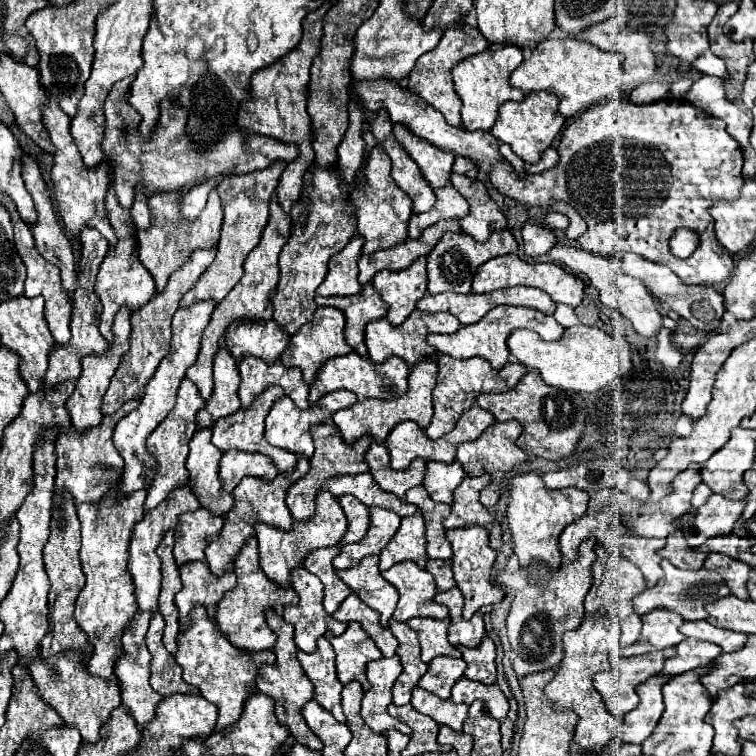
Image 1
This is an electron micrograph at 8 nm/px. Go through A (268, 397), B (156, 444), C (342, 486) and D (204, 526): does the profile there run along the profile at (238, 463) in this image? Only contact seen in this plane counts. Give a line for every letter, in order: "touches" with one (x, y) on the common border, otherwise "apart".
A: touches (256, 453)
B: apart
C: apart
D: apart

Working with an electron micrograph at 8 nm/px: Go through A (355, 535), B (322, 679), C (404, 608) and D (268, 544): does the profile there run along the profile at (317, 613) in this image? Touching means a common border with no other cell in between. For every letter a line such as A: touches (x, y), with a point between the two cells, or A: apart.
A: apart
B: touches (315, 647)
C: apart
D: touches (290, 574)

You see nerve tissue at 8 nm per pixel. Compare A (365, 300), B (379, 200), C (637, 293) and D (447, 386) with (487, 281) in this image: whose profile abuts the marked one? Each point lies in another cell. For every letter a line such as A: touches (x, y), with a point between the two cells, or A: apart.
A: apart
B: apart
C: touches (556, 262)
D: apart

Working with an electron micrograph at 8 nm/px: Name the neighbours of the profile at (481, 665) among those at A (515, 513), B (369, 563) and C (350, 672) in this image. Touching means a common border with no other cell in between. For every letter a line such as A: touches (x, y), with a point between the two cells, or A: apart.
A: apart
B: apart
C: apart

